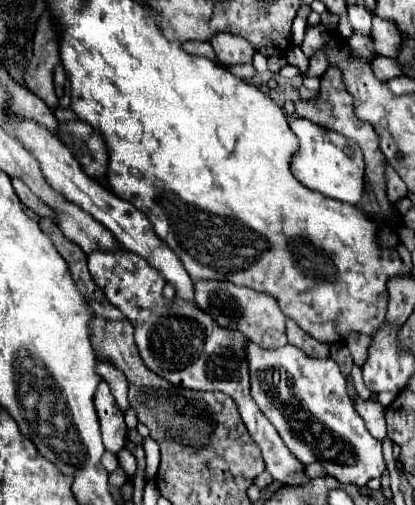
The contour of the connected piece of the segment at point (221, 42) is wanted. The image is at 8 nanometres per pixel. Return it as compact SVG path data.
M220 32L218 36L214 36L210 40L218 60L224 64L224 66L232 66L232 64L246 64L246 62L252 62L252 56L256 52L256 48L242 40L240 36L234 36L234 34L228 34L228 32Z

